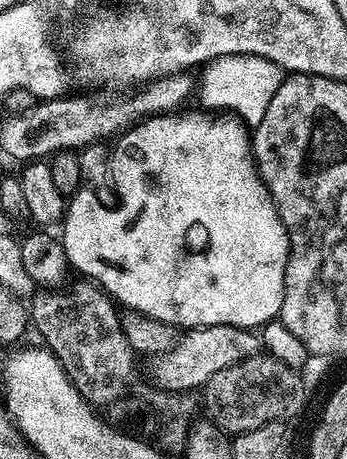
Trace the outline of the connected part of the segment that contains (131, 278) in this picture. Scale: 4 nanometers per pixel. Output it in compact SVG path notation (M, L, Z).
M205 110L183 113L156 113L151 117L143 118L137 122L127 133L121 134L118 144L110 151L110 177L119 204L114 208L105 208L97 199L94 189L81 189L69 196L66 205L66 214L60 224L60 238L62 248L68 257L71 268L78 271L80 276L93 281L101 287L111 299L121 301L125 308L140 311L160 321L172 325L176 329L193 329L207 327L208 325L236 325L261 329L267 323L277 320L280 305L284 301L284 273L288 265L290 242L288 233L280 221L280 213L268 193L261 176L258 175L258 165L254 162L254 148L252 135L247 124L230 113L213 114Z

